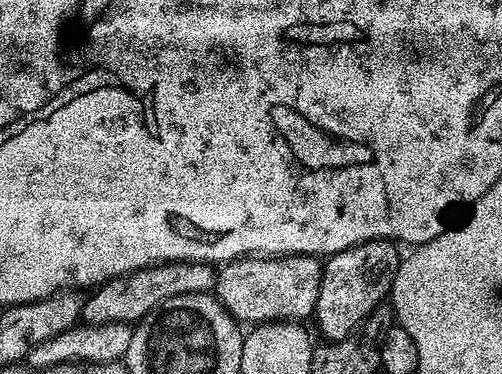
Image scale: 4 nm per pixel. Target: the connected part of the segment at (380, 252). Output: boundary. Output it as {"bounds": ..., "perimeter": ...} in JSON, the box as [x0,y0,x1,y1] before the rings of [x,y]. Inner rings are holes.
{"bounds":[313,241,401,343],"perimeter":[[[366,241],[360,245],[349,247],[340,253],[333,253],[322,262],[323,278],[321,279],[321,291],[317,295],[317,305],[313,314],[313,322],[319,328],[322,340],[327,343],[346,341],[351,333],[382,301],[388,300],[391,292],[391,282],[395,279],[395,272],[399,270],[401,253],[398,253],[394,241]]]}

